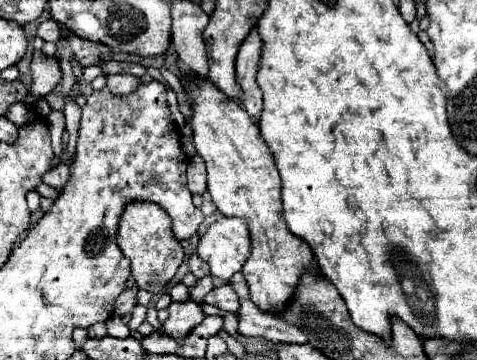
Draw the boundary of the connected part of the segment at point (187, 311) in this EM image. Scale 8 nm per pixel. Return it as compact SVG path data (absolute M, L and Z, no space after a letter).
M194 301L186 303L170 303L168 307L170 317L164 323L166 335L170 335L176 341L182 341L194 327L198 327L204 321L204 313Z

